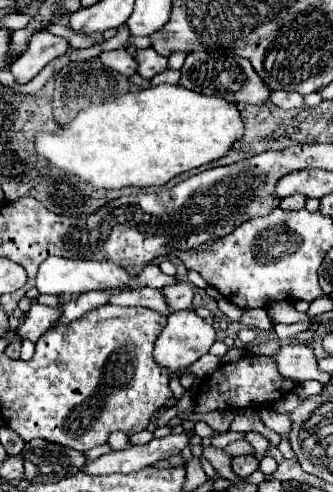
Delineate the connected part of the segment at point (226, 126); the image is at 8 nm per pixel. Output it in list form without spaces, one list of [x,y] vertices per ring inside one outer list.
[[[158,85],[136,93],[126,93],[110,103],[92,105],[78,113],[78,117],[62,127],[62,133],[36,135],[36,151],[40,157],[56,169],[72,173],[98,189],[122,189],[122,187],[152,187],[164,185],[170,179],[190,169],[208,165],[224,157],[230,147],[244,135],[244,121],[236,103],[222,97],[208,97],[196,91],[188,91],[180,85]]]

